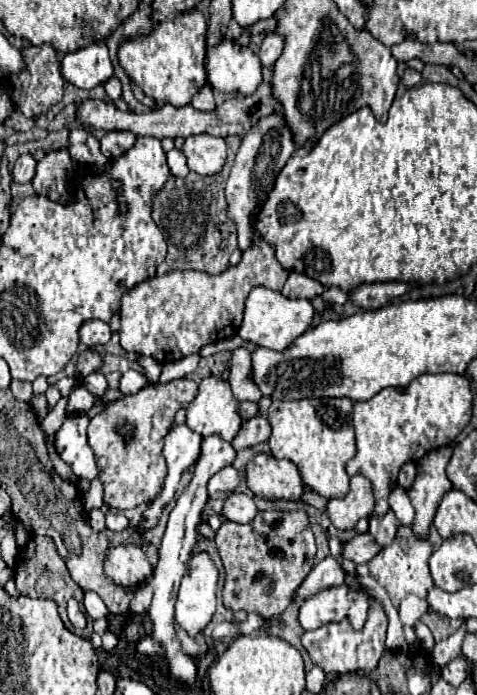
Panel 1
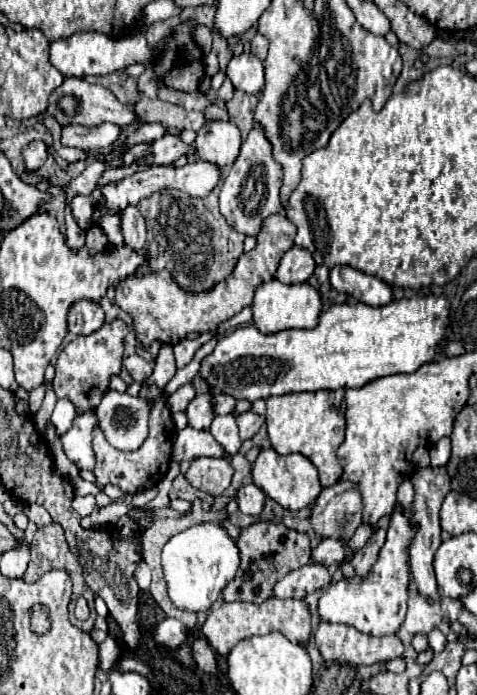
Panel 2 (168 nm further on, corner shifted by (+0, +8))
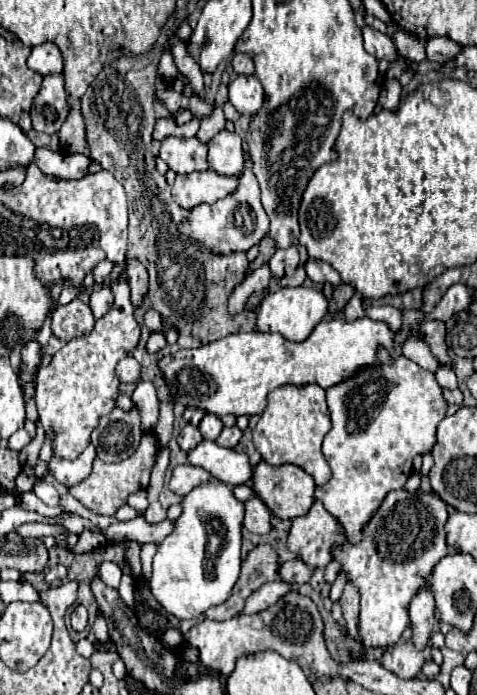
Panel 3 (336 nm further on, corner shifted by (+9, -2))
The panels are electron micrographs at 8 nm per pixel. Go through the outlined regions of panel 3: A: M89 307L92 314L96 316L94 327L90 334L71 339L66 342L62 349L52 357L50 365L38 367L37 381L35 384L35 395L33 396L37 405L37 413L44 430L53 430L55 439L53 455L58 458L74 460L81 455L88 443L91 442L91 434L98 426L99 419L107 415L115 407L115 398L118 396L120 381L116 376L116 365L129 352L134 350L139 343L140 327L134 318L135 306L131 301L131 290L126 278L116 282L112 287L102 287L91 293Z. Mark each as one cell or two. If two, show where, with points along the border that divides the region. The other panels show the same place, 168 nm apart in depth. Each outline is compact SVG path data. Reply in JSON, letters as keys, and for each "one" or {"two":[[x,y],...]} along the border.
{"A":{"two":[[111,287],[113,303],[104,314],[96,317]]}}

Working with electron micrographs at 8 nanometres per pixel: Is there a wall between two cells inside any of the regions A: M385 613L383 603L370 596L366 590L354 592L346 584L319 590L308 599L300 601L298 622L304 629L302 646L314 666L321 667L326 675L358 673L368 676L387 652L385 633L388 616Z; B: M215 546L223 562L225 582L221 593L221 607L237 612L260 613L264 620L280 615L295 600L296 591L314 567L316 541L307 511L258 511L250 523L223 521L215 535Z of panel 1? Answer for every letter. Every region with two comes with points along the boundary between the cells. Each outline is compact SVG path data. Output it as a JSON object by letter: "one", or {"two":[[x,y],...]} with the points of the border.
{"A":{"two":[[369,595],[367,615],[360,628],[356,629],[344,617],[304,630]]},"B":"one"}

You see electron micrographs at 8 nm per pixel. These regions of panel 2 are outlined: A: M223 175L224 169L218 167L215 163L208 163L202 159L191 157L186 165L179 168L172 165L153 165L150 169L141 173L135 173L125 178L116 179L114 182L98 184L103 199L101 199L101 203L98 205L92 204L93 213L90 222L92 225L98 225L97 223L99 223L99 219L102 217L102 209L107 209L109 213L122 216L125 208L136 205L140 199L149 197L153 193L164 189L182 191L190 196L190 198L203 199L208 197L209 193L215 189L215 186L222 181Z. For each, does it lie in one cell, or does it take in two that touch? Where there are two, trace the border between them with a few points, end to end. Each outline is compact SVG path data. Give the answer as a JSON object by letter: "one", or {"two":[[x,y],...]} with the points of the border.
{"A":"one"}

